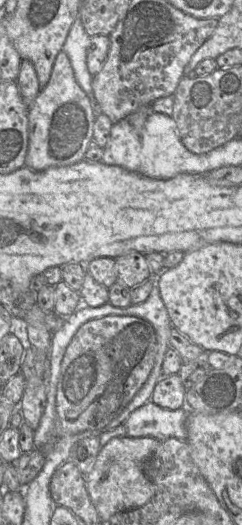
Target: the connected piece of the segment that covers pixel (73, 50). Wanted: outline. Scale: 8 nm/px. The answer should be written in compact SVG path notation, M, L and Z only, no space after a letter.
M77 17L69 30L62 50L70 60L78 84L90 98L91 102L96 102L92 88L93 76L87 68L90 38L83 27L81 19Z

